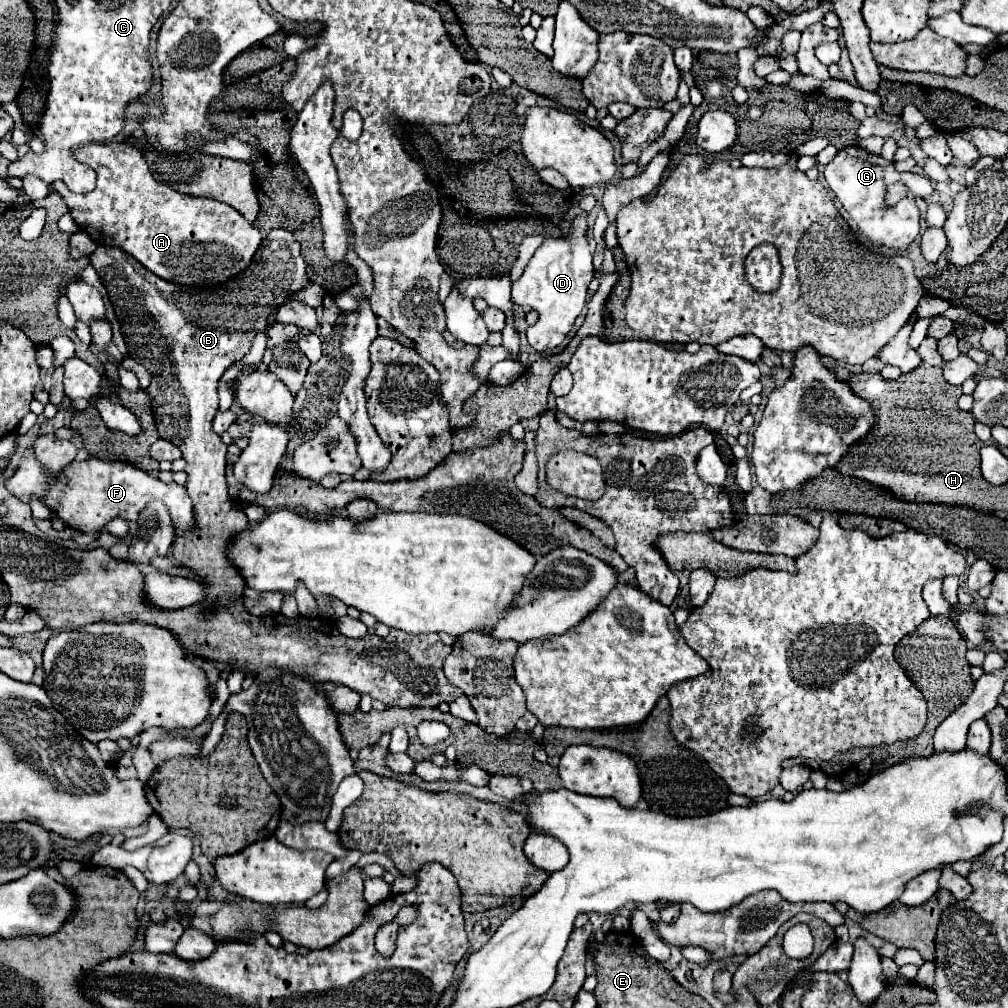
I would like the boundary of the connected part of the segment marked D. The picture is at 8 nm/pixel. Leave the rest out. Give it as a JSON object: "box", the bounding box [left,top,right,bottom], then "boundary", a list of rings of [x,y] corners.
{"box":[513,214,595,352],"boundary":[[[577,214],[571,222],[569,236],[547,238],[527,262],[521,278],[513,282],[513,302],[519,306],[531,306],[539,312],[537,324],[527,328],[527,342],[537,352],[557,348],[585,306],[587,286],[595,276],[593,256],[587,246],[587,230],[587,214]]]}

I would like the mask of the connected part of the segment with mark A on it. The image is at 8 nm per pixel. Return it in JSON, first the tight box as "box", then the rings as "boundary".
{"box":[53,142,263,286],"boundary":[[[119,142],[87,144],[77,150],[77,158],[97,172],[97,188],[89,194],[75,194],[59,180],[53,186],[63,196],[79,228],[85,230],[97,244],[117,246],[137,258],[137,262],[141,262],[155,276],[185,286],[217,286],[241,274],[251,264],[251,258],[263,240],[261,232],[227,204],[209,198],[185,196],[167,184],[155,182],[141,152],[135,146]]]}

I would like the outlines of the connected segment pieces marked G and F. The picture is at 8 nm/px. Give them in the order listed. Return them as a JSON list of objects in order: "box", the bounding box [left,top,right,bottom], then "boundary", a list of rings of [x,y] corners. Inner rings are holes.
[{"box":[825,146,933,250],"boundary":[[[849,146],[839,150],[839,154],[825,166],[825,180],[829,188],[835,192],[843,208],[849,212],[849,216],[855,220],[863,236],[867,236],[873,244],[903,250],[907,248],[919,234],[919,222],[921,214],[915,204],[917,196],[931,196],[933,188],[929,178],[923,178],[913,172],[897,172],[891,162],[887,162],[881,156],[871,156],[865,150],[857,146]],[[903,182],[907,186],[907,196],[897,206],[883,206],[885,202],[885,190],[887,186]]]},{"box":[5,448,195,534],"boundary":[[[27,448],[13,476],[5,480],[5,488],[21,502],[29,502],[31,498],[41,500],[69,528],[79,532],[89,532],[89,534],[99,532],[113,518],[135,522],[139,518],[139,512],[145,508],[145,504],[151,498],[157,498],[163,504],[167,504],[175,524],[175,534],[185,534],[193,530],[193,524],[195,524],[193,504],[187,492],[183,490],[183,486],[175,482],[165,484],[159,478],[153,478],[147,472],[139,470],[137,466],[131,466],[129,462],[119,462],[119,460],[107,462],[101,458],[87,458],[83,462],[71,462],[61,472],[53,474],[53,470],[47,470],[43,464],[37,462],[33,448]]]}]

